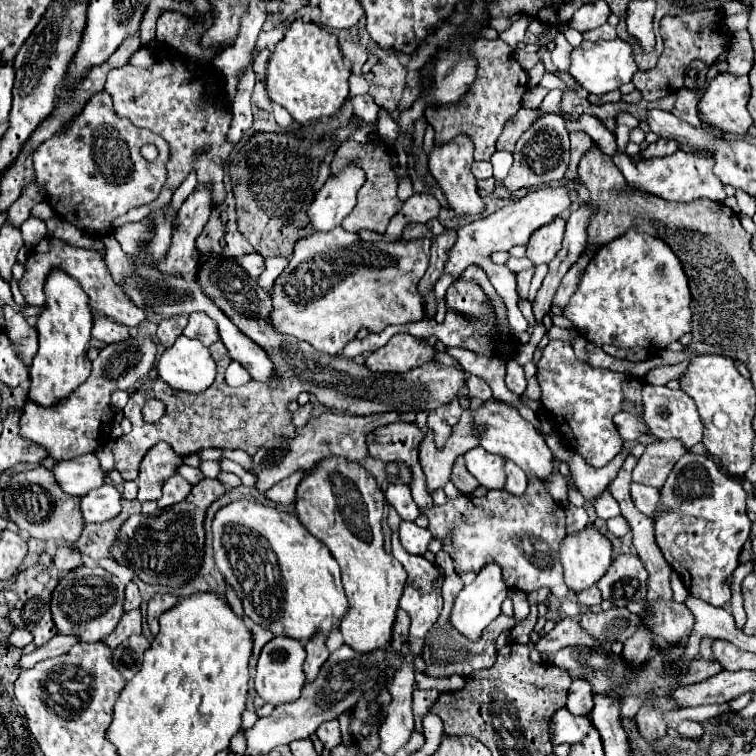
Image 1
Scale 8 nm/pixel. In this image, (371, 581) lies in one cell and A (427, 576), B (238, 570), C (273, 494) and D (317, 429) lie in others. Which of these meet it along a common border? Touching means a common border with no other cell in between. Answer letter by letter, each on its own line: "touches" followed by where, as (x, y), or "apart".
A: touches (405, 577)
B: touches (333, 558)
C: touches (297, 485)
D: touches (333, 454)

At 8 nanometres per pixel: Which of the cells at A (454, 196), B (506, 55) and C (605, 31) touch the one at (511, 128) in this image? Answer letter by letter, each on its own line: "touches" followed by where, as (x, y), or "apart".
A: apart
B: touches (504, 126)
C: apart

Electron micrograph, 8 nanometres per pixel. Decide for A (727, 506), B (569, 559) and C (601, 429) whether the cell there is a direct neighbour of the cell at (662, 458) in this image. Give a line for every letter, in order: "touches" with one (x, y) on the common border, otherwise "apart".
A: touches (672, 469)
B: apart
C: apart

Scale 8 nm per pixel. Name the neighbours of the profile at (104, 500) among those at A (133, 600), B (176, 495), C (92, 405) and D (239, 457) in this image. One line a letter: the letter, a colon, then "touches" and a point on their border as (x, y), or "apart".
A: apart
B: apart
C: apart
D: apart

